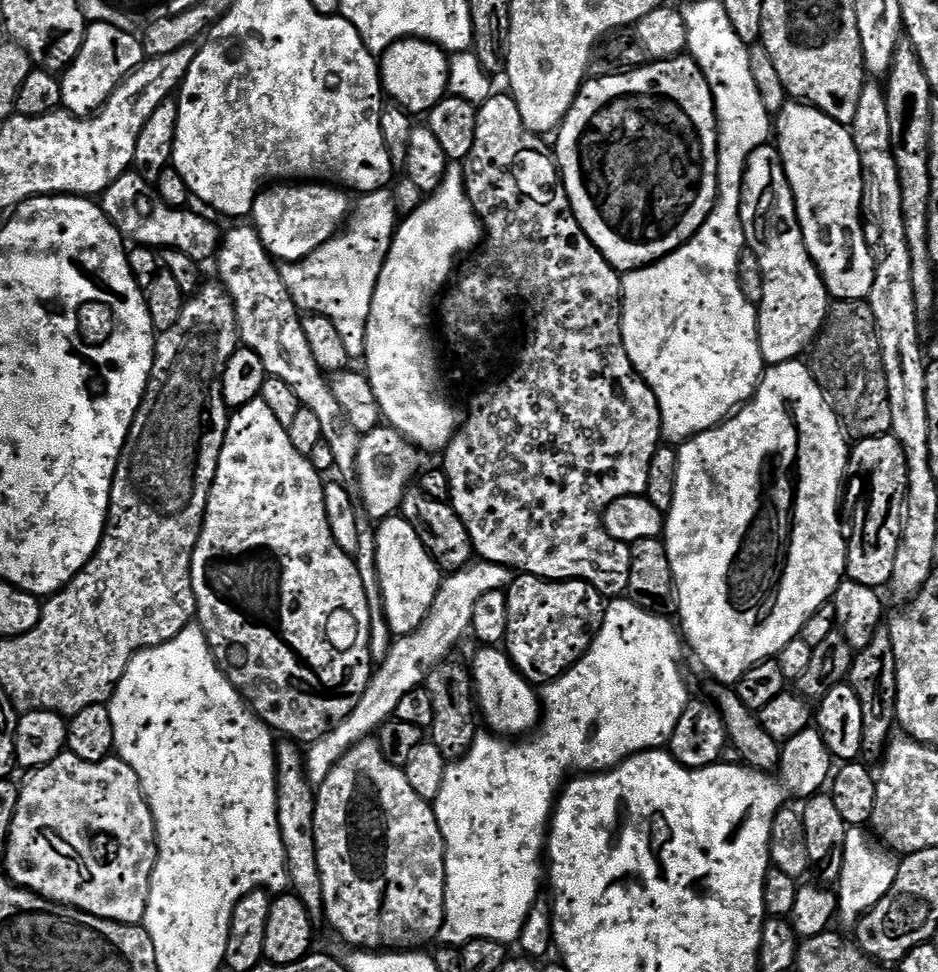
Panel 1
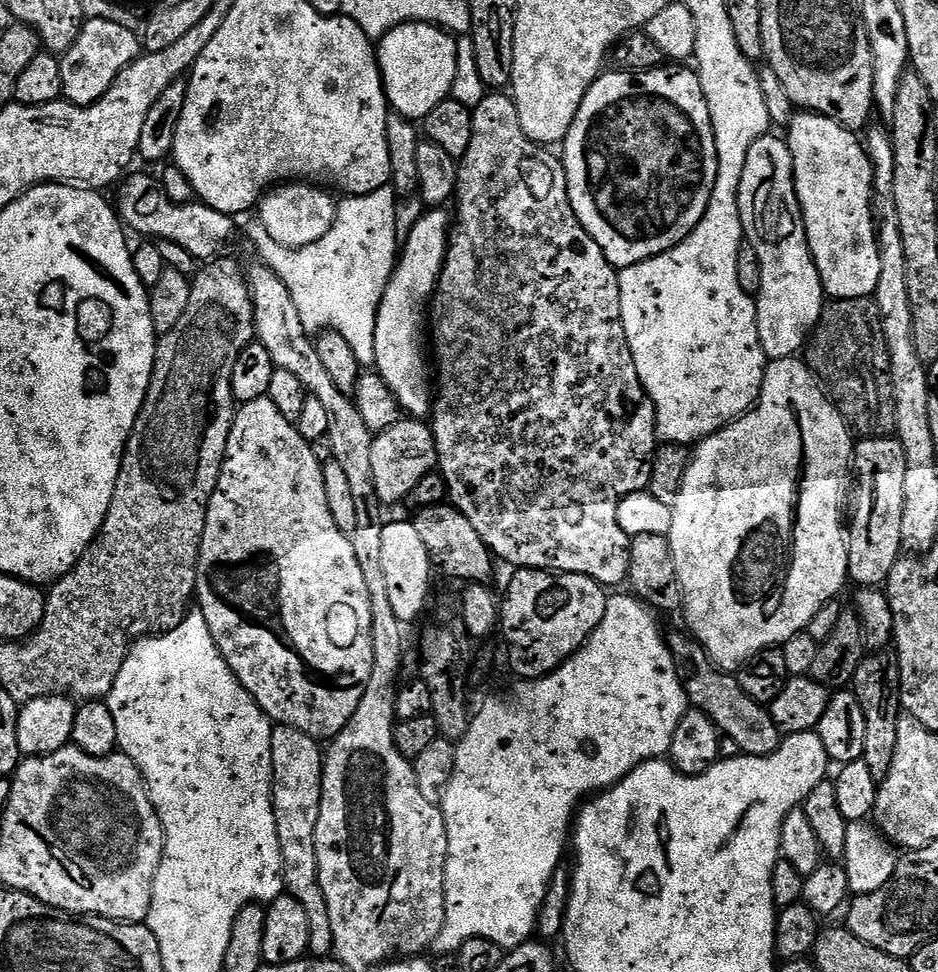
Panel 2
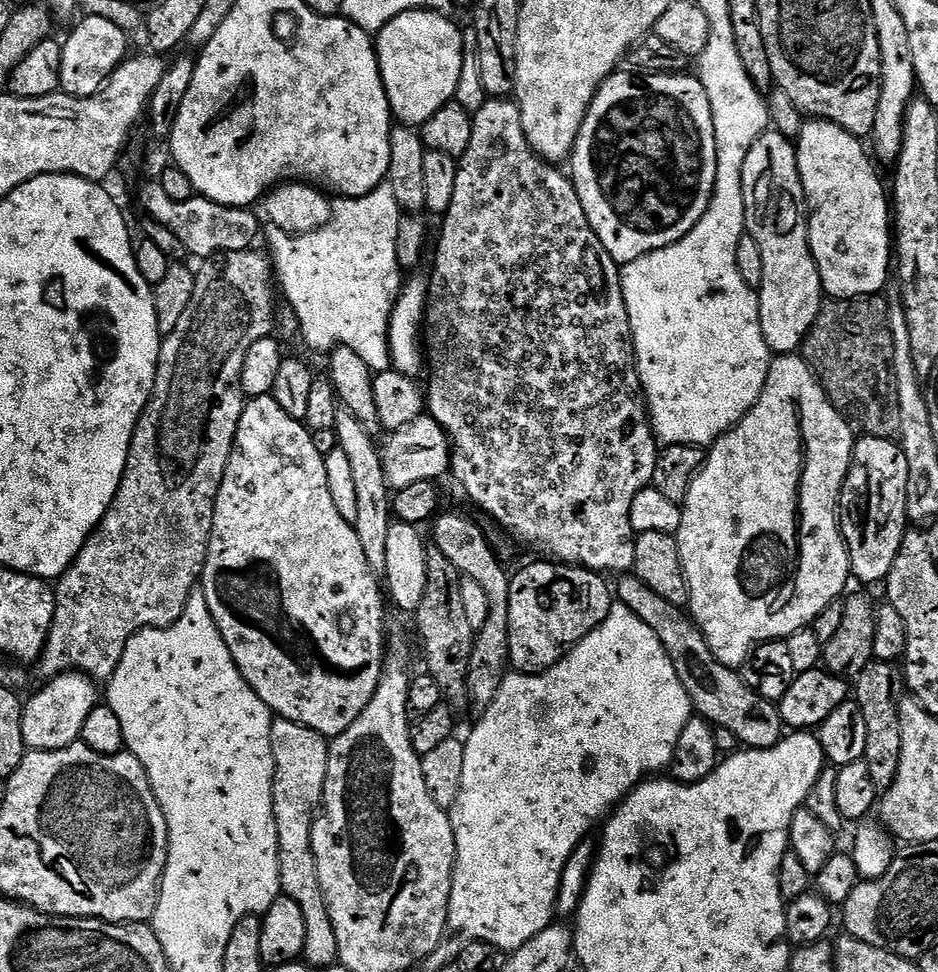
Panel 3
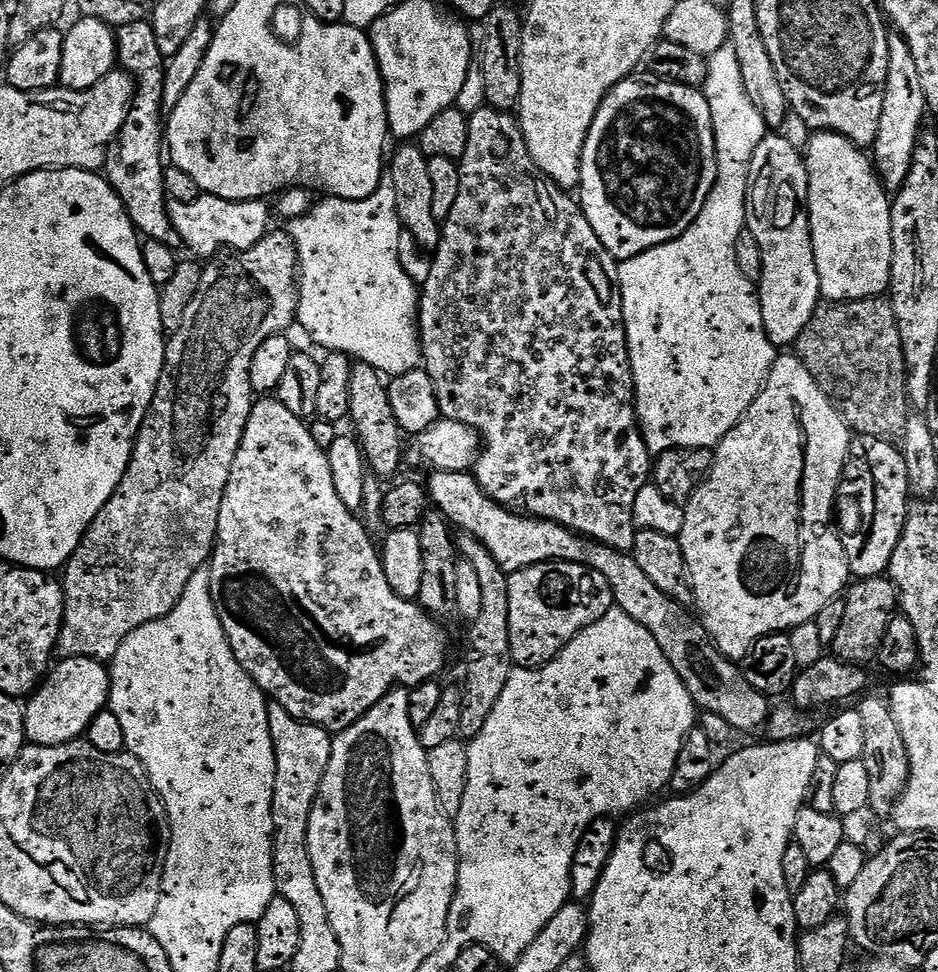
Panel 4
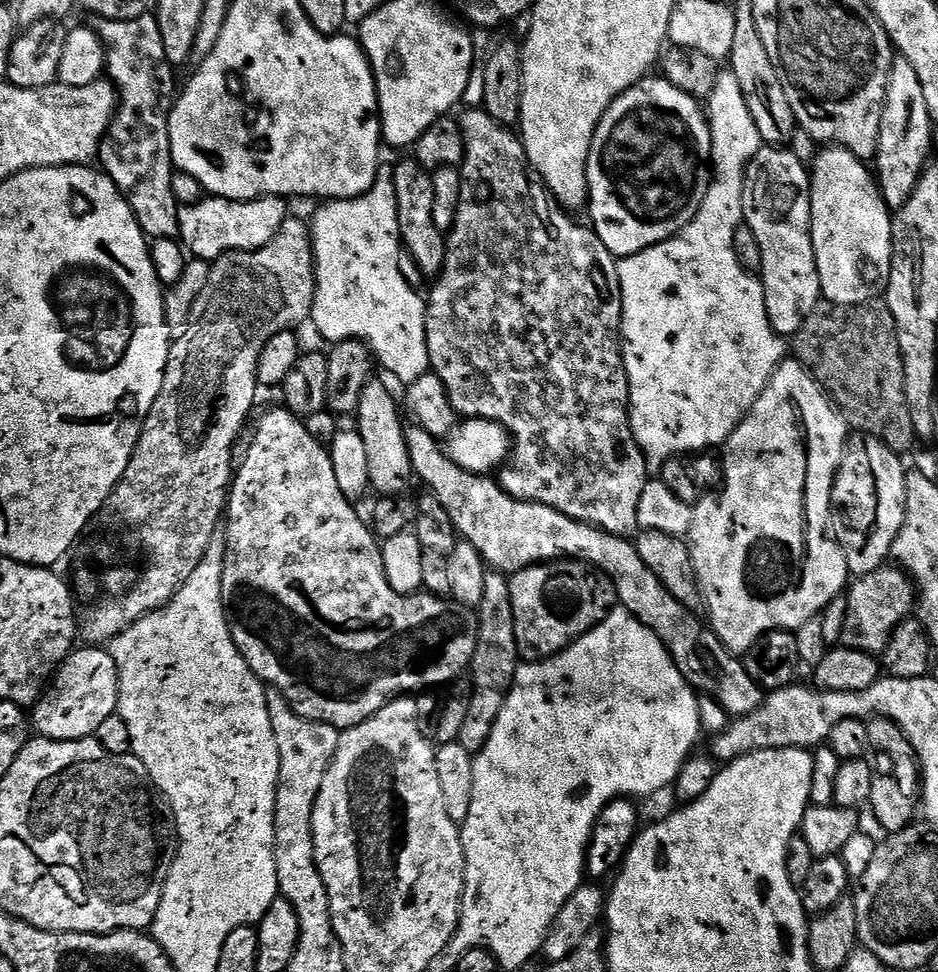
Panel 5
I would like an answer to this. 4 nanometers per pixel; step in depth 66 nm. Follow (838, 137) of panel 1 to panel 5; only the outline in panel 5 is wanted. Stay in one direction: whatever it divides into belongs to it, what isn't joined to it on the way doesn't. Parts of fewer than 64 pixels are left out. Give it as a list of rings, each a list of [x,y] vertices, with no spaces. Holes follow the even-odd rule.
[[[839,146],[829,147],[816,160],[810,172],[812,189],[812,245],[816,269],[820,275],[820,291],[829,304],[866,304],[888,287],[892,269],[893,213],[880,194],[877,181],[868,173],[869,165]]]

